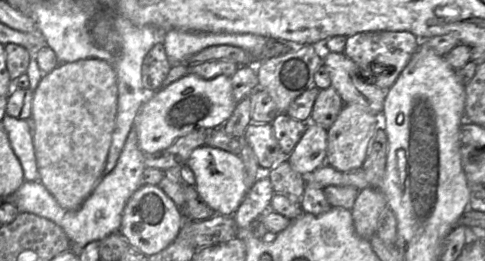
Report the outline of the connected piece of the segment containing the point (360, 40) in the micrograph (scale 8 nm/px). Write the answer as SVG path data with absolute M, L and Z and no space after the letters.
M409 31L360 32L347 37L344 54L359 70L359 76L377 87L388 90L418 49L420 39Z

